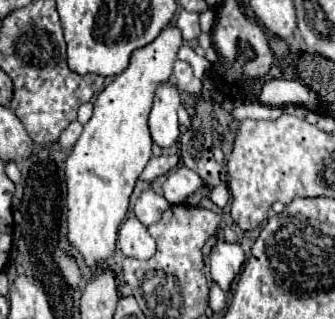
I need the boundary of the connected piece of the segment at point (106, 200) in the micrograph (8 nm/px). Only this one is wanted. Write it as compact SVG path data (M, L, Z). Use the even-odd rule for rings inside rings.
M166 27L154 43L134 51L124 73L94 101L94 115L66 159L66 207L68 207L68 243L84 257L88 267L106 263L116 251L116 233L126 217L128 199L134 191L138 175L144 171L152 155L152 137L148 129L148 113L158 83L170 79L176 51L182 47L178 27Z

